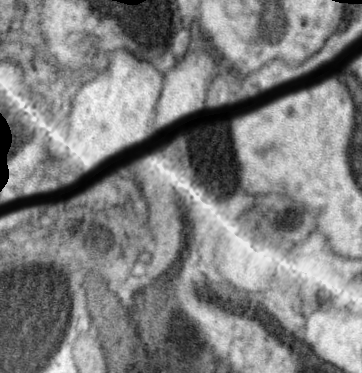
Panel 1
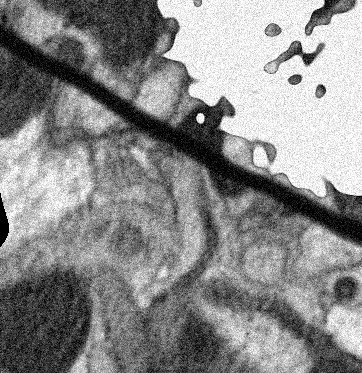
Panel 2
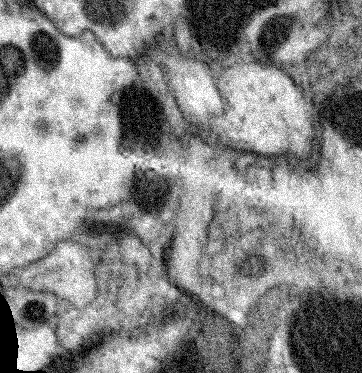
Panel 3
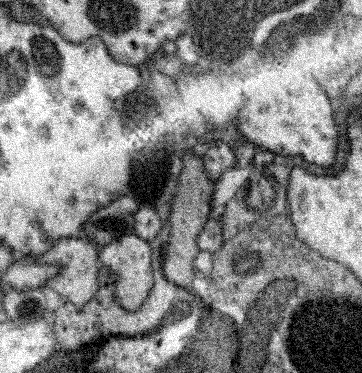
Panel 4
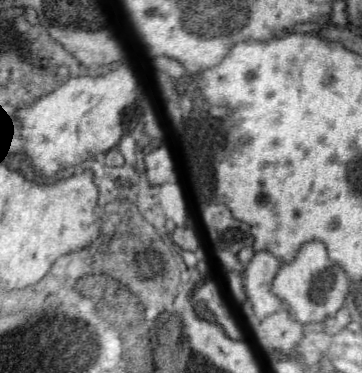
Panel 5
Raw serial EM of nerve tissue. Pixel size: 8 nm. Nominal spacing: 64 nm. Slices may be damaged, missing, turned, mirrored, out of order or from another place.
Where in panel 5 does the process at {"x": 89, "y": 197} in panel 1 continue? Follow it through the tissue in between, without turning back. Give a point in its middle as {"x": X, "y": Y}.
{"x": 183, "y": 237}

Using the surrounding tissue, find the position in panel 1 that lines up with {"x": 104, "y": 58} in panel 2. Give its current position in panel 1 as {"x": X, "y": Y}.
{"x": 124, "y": 54}

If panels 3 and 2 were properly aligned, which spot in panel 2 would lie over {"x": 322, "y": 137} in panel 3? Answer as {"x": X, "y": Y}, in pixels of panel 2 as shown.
{"x": 38, "y": 124}

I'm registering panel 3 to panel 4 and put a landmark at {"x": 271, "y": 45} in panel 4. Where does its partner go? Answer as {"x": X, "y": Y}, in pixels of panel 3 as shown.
{"x": 268, "y": 38}

